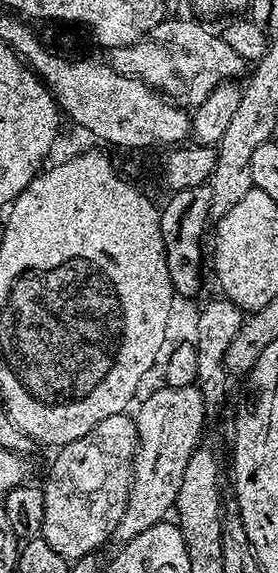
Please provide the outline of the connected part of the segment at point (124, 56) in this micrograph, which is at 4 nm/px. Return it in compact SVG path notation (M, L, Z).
M162 20L143 40L113 50L108 63L120 75L140 79L163 97L183 107L196 107L204 103L204 99L208 99L210 92L222 82L234 81L242 72L247 72L248 62L223 37L205 29L201 20L170 20Z

